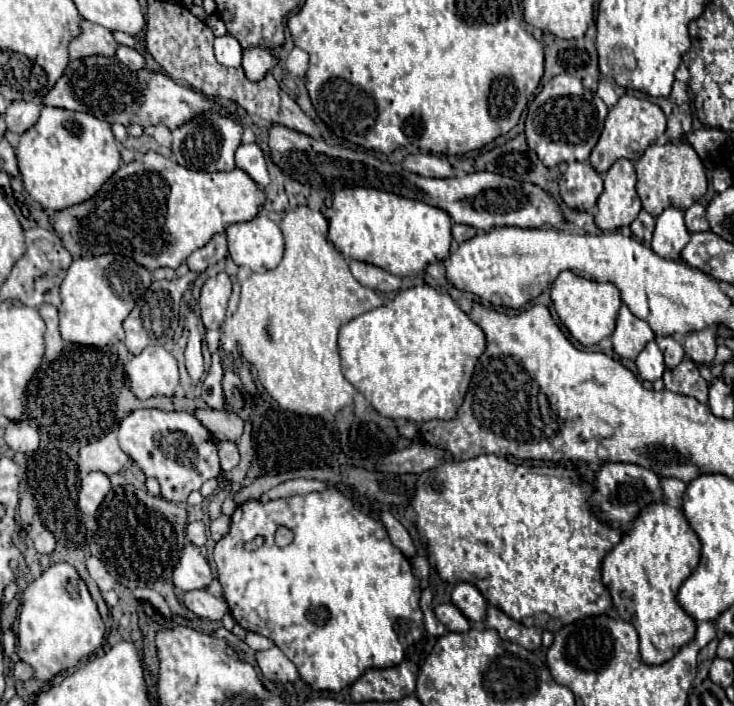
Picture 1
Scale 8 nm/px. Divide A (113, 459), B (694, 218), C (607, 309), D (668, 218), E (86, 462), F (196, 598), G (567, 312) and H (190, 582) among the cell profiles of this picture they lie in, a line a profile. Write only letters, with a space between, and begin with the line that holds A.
A E
B
C G
D
F
H

